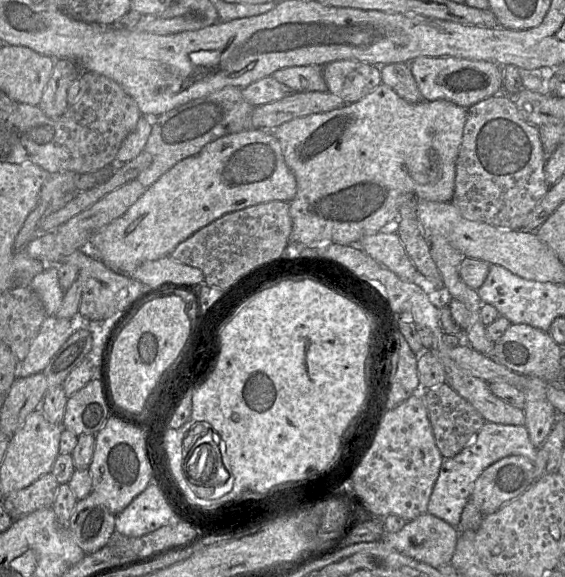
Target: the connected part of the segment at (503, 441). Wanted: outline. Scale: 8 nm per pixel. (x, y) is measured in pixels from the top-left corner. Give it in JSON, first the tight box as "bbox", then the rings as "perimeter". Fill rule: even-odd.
{"bbox":[427,422,538,528],"perimeter":[[[486,422],[473,441],[460,453],[443,460],[429,499],[427,513],[457,528],[461,521],[463,509],[471,498],[475,482],[487,467],[512,455],[524,456],[534,462],[537,453],[538,448],[532,444],[525,425],[503,425]]]}

